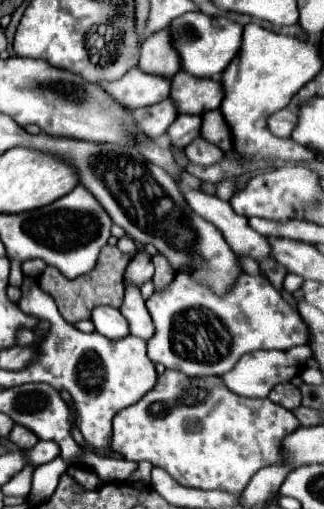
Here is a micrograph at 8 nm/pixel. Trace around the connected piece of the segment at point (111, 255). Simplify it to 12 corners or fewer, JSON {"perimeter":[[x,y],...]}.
{"perimeter":[[106,246],[90,274],[68,280],[48,266],[38,284],[70,324],[102,304],[120,308],[128,266]]}

